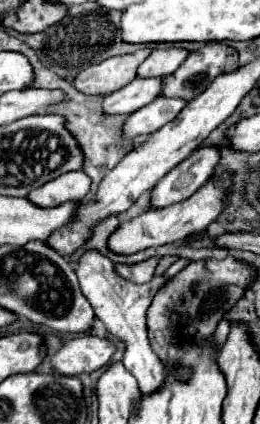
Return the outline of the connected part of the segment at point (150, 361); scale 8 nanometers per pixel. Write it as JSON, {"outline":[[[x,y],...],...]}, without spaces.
{"outline":[[[86,251],[80,257],[76,275],[78,275],[78,281],[80,281],[82,293],[86,295],[86,299],[90,301],[90,305],[94,309],[94,315],[100,321],[104,321],[106,329],[114,337],[118,337],[126,343],[126,353],[124,353],[122,363],[136,377],[142,395],[156,393],[166,383],[166,373],[164,373],[162,361],[156,357],[156,353],[150,347],[148,327],[146,327],[146,311],[148,311],[154,295],[164,285],[164,277],[154,277],[152,281],[148,281],[144,285],[128,283],[126,279],[120,279],[116,275],[116,269],[114,269],[112,261],[104,255],[100,255],[98,251]]]}

